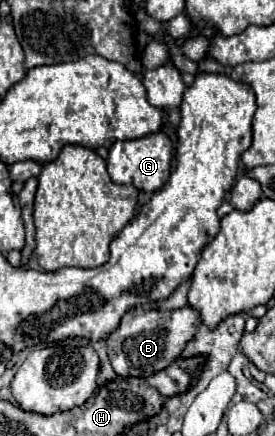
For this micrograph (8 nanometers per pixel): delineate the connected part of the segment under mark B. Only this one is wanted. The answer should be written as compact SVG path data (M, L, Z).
M190 307L176 311L144 311L132 309L122 317L120 327L106 339L110 363L120 377L150 377L156 371L166 369L180 353L184 345L194 337L198 313Z

